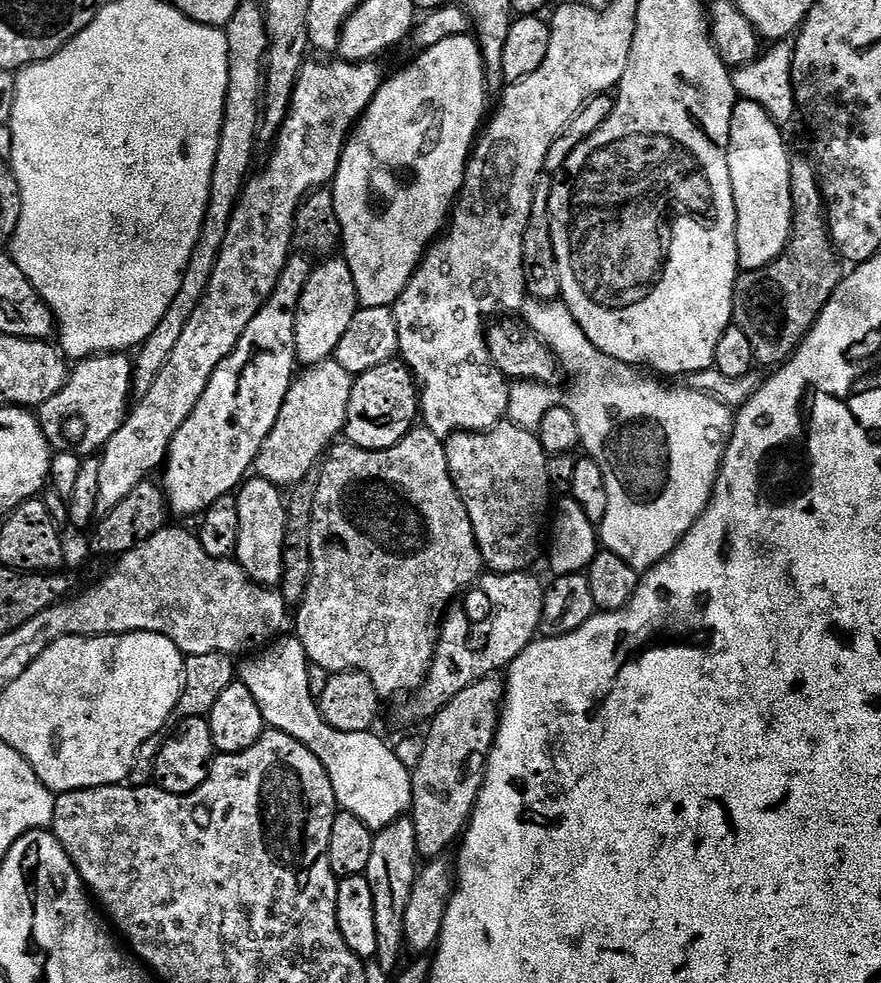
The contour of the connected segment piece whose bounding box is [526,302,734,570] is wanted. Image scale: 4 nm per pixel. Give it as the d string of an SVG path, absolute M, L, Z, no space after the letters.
M532 303L526 308L526 322L529 326L547 339L563 361L580 364L580 377L573 382L572 397L566 400L566 404L578 422L583 451L588 451L585 453L599 458L606 465L604 481L608 487L608 513L599 525L600 534L604 538L603 547L626 558L630 566L647 570L666 559L679 546L682 538L696 525L712 501L716 480L720 476L720 465L724 462L724 452L732 438L733 409L721 400L699 392L697 388L671 388L663 384L668 383L663 379L647 380L629 365L610 360L588 341L588 335L576 323L567 304Z

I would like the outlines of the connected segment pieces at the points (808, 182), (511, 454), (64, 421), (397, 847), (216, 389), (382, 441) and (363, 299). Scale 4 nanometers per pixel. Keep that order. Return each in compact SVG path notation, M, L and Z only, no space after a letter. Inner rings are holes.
M811 159L792 161L792 197L796 214L792 240L774 263L758 272L748 272L738 284L738 308L744 311L742 327L755 342L757 365L779 366L799 348L816 318L846 275L842 257L832 239L818 169Z
M501 422L481 432L453 432L447 437L445 448L456 488L468 507L476 545L484 555L485 565L496 574L529 571L540 556L540 531L544 528L544 515L548 512L554 489L548 473L550 454L542 446L539 435L533 429Z
M123 351L100 352L97 356L88 356L79 361L71 369L66 386L62 386L62 390L58 390L50 402L41 404L38 409L40 425L49 441L57 442L69 432L74 439L81 439L78 447L81 457L103 450L128 417L130 401L134 396L133 365L133 357Z
M402 815L390 822L390 826L375 833L374 851L370 854L370 866L366 875L374 890L374 923L378 925L378 950L375 959L384 964L396 964L400 955L405 955L406 917L412 892L416 888L421 860L418 830L411 815Z
M289 256L278 278L278 286L274 286L262 310L254 314L254 322L246 326L238 346L234 346L232 353L218 366L218 370L214 370L202 398L198 398L198 406L194 406L194 414L186 418L182 430L178 430L178 434L174 434L170 442L162 484L166 489L168 507L175 515L177 512L180 516L199 517L211 504L218 502L218 498L233 495L253 471L270 430L274 430L274 422L278 422L282 402L286 402L286 394L298 372L296 315L298 304L302 302L302 290L306 290L306 282L314 267L313 261L308 261L309 257L304 256Z
M389 362L374 366L374 370L366 370L353 379L350 410L343 435L347 443L357 444L360 448L389 448L412 431L421 412L418 381L407 364Z
M475 35L455 36L446 38L446 42L438 42L438 46L430 46L419 53L417 60L412 60L401 72L389 75L381 84L378 94L370 102L364 115L356 122L352 134L344 146L344 153L340 159L340 165L336 171L336 178L332 193L334 194L334 210L340 223L342 248L346 253L346 259L350 270L354 274L356 283L356 299L360 308L392 308L396 299L406 290L410 278L420 266L422 257L427 253L430 245L441 235L450 213L460 195L460 189L464 186L464 175L468 169L468 157L482 132L485 123L484 111L488 108L488 73L484 70L484 55L480 53L480 42Z

